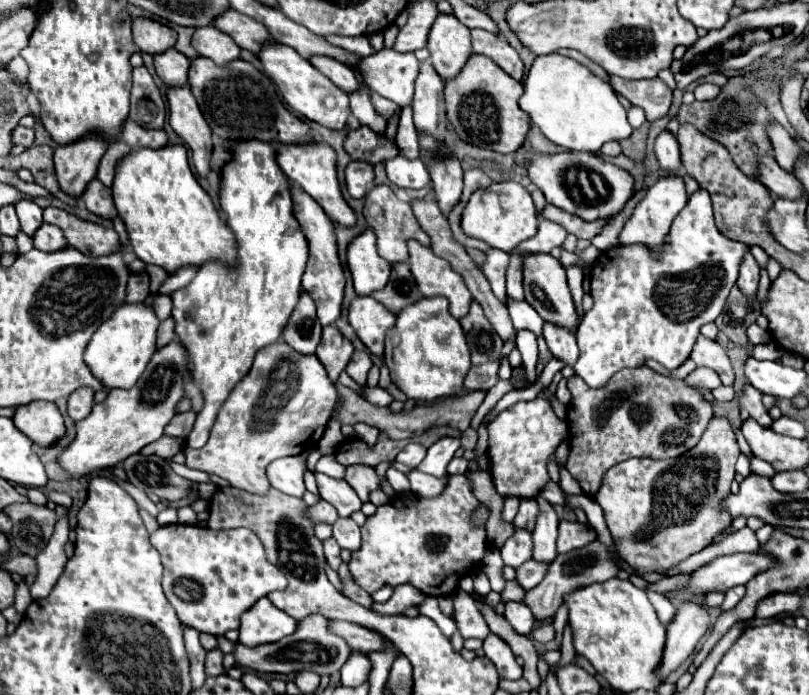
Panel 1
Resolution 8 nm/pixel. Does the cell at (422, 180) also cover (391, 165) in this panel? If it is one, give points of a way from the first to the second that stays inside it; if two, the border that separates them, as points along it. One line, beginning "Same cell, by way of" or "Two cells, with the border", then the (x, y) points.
Same cell, by way of (417, 174)

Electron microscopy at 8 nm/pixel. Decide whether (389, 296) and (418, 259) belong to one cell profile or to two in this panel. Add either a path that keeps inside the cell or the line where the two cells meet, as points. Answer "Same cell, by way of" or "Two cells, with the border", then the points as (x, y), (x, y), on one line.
Two cells, with the border (408, 262), (411, 272), (415, 277), (417, 288), (419, 288), (419, 290), (421, 291), (422, 297)

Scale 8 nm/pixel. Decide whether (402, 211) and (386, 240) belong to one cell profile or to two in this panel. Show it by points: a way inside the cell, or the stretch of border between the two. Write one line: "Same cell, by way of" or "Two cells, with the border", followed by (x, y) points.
Same cell, by way of (397, 226)

